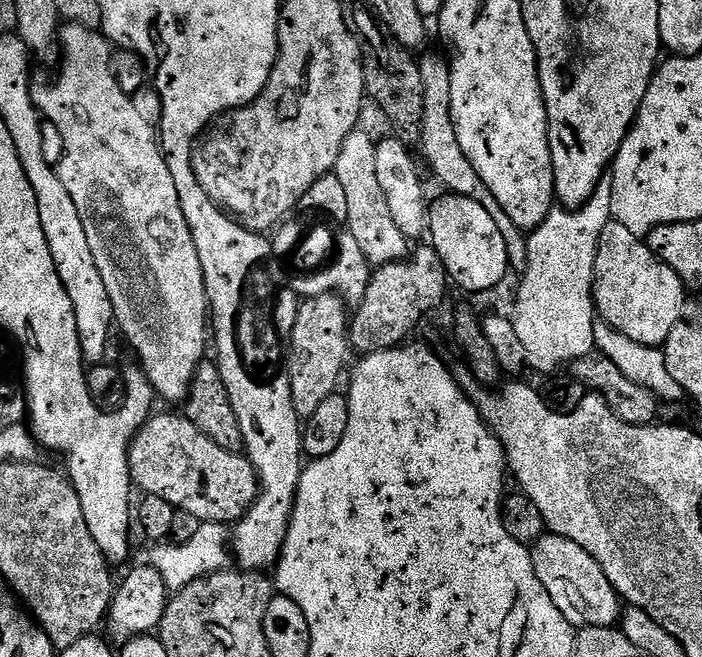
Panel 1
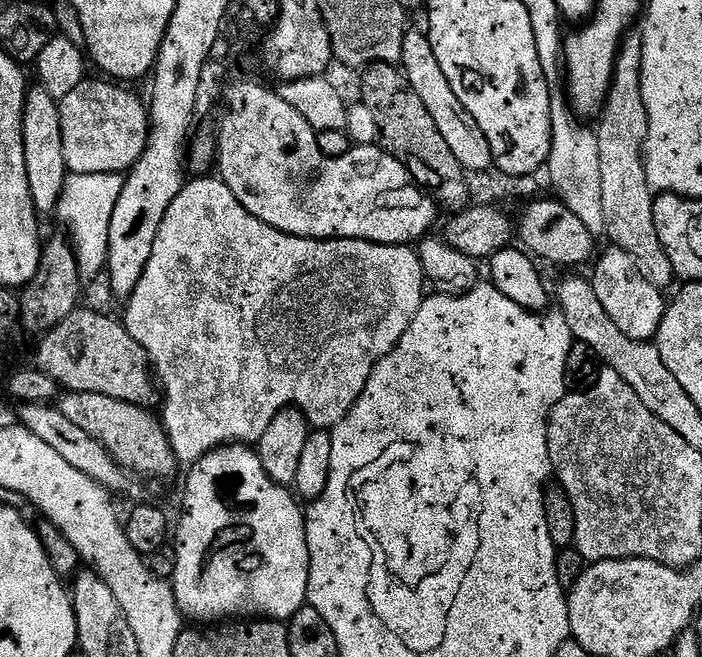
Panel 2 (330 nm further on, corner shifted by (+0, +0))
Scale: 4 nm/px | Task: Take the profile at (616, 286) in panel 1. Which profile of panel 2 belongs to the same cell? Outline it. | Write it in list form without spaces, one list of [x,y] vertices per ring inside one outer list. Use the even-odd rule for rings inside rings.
[[[608,246],[608,249],[599,253],[595,261],[596,269],[590,273],[590,281],[603,309],[610,314],[610,319],[622,330],[627,337],[655,341],[660,323],[664,317],[666,307],[666,296],[661,289],[655,288],[649,280],[644,277],[642,270],[636,265],[636,260],[626,254],[626,250],[615,246]]]

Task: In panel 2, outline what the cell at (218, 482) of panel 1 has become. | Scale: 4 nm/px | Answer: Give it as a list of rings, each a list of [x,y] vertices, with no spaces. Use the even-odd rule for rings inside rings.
[[[69,391],[59,397],[58,407],[69,422],[86,430],[86,434],[98,441],[129,473],[136,475],[137,472],[152,480],[168,480],[175,474],[178,461],[164,432],[164,425],[148,413],[151,411],[147,407],[122,402],[118,398],[106,398],[106,394]]]

